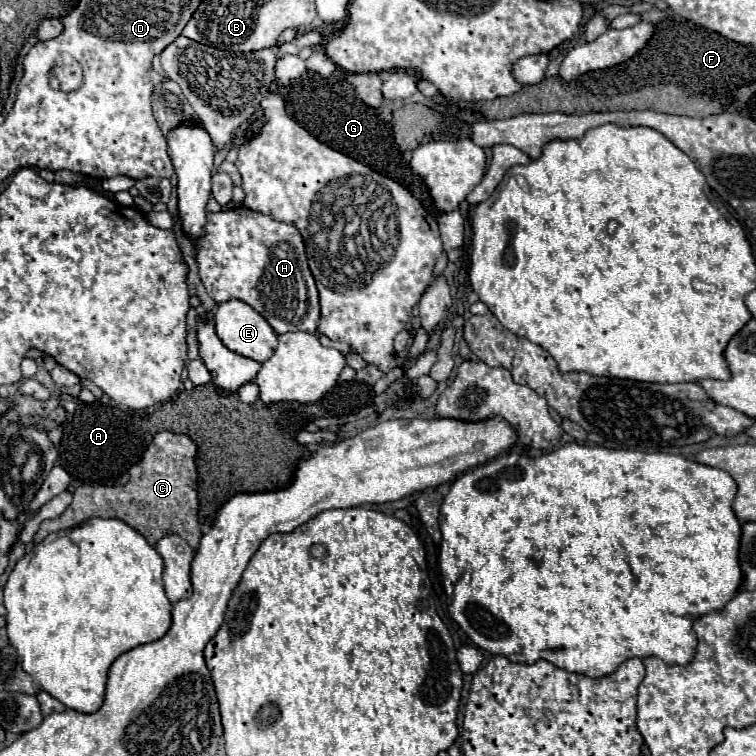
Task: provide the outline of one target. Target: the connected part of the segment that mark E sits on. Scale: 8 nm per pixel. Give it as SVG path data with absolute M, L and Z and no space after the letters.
M227 300L227 302L219 304L219 308L213 316L213 322L215 322L215 332L217 332L219 340L229 350L233 350L241 356L247 356L257 362L265 362L267 358L273 356L273 352L277 348L277 334L269 326L269 322L257 310L253 310L249 304L245 304L241 300Z

